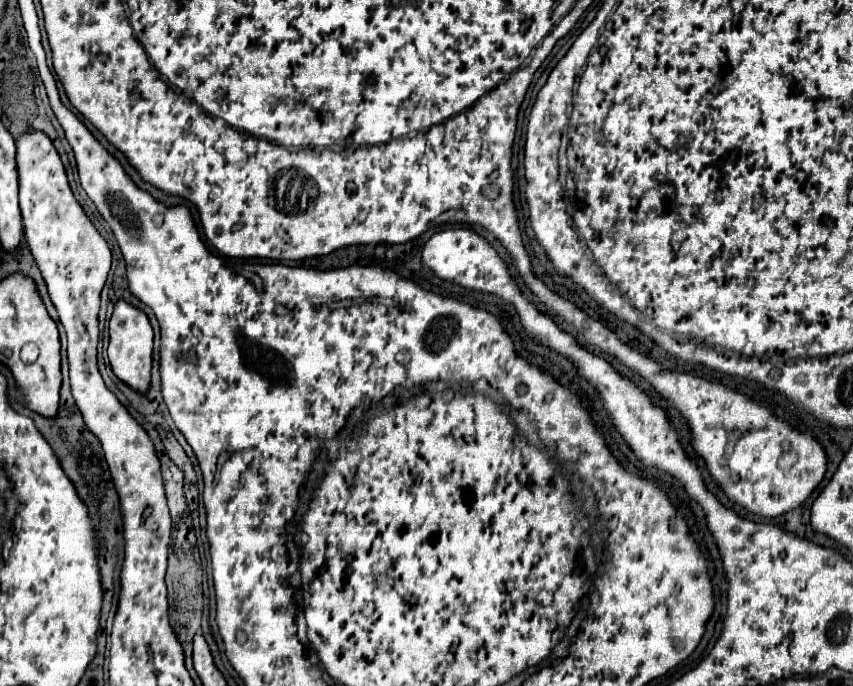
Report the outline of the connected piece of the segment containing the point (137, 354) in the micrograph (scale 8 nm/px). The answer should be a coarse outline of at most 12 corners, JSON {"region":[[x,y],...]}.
{"region":[[118,299],[108,361],[118,379],[146,393],[152,369],[148,315]]}

